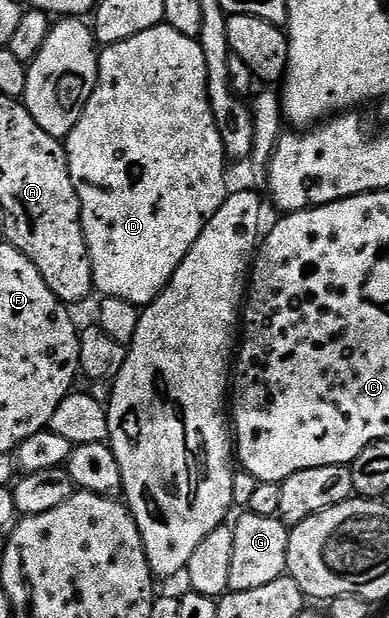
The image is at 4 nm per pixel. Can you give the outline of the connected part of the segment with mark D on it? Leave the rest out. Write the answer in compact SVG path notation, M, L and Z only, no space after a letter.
M161 22L153 29L145 29L145 33L137 33L137 37L129 37L129 41L117 41L106 44L99 51L99 76L97 85L73 129L67 134L65 140L67 149L67 164L69 173L73 177L73 185L77 189L79 208L83 232L87 242L87 252L91 258L93 281L95 291L103 297L121 297L121 301L129 301L137 308L144 308L156 299L169 285L173 273L185 261L189 249L201 237L207 222L221 209L227 200L229 186L227 187L227 150L223 148L221 133L217 129L217 121L213 117L213 109L207 92L207 66L205 53L201 49L198 39L185 37L185 33L177 33L167 22Z

